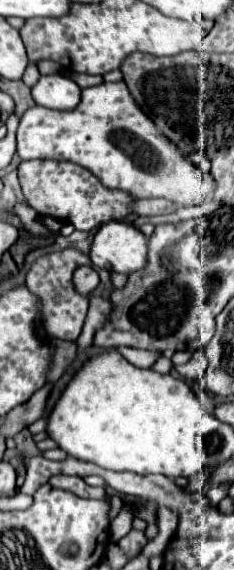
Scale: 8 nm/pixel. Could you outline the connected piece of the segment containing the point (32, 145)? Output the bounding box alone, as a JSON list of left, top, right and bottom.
[17,81,215,205]

